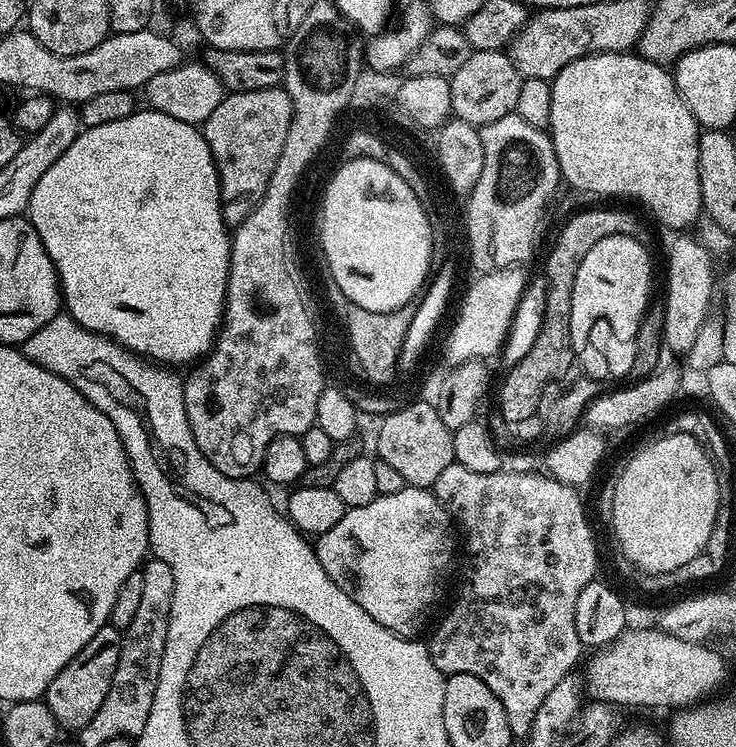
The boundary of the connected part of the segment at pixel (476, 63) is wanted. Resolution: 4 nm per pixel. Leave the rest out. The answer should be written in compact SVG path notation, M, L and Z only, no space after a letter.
M473 51L465 65L450 77L453 115L462 121L483 126L511 115L517 106L521 75L505 51Z

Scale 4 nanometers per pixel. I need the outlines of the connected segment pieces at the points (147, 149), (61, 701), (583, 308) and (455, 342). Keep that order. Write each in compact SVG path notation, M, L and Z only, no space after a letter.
M137 110L130 118L122 118L122 122L84 128L70 150L66 150L66 154L62 154L62 158L58 158L58 162L54 162L54 166L50 166L50 170L46 170L42 178L38 178L38 186L34 186L34 194L30 194L26 219L34 226L34 230L38 230L38 238L42 238L42 246L46 246L46 254L50 254L54 262L56 275L60 277L63 307L67 315L78 322L78 326L115 340L137 356L143 356L161 366L195 365L212 351L220 322L224 318L232 242L230 228L224 223L220 205L220 179L216 163L203 131L197 125L178 122L178 118L170 118L170 114Z
M105 626L58 670L54 682L45 690L42 697L47 704L50 714L54 714L57 725L61 729L72 728L78 730L98 714L102 702L106 702L106 694L110 694L110 686L114 682L114 670L118 670L118 654L122 654L124 641L121 629Z
M635 236L602 238L602 242L596 243L586 253L586 258L582 258L582 266L578 266L578 274L574 277L574 298L570 298L570 342L573 349L579 350L589 344L591 336L588 335L599 320L605 320L614 335L628 342L635 341L636 332L644 321L644 312L650 303L648 291L652 288L652 260L640 243Z
M498 268L494 272L477 275L477 280L468 288L464 296L464 305L456 316L456 325L448 336L448 364L455 366L468 360L483 361L484 356L494 357L504 347L512 328L512 319L518 309L519 299L522 298L526 285L525 269Z

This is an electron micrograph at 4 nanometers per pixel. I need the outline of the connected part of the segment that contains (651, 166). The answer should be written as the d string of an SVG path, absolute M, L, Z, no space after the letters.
M631 51L599 52L593 56L583 56L570 62L570 66L563 68L550 83L552 97L550 98L550 122L547 131L552 137L554 154L565 185L573 184L580 192L597 192L600 196L633 196L634 199L641 200L668 228L688 230L691 229L688 227L696 219L701 219L704 203L702 202L702 186L698 178L698 142L702 129L696 123L694 114L690 114L686 102L678 94L673 73L665 65L645 60L643 56L633 54Z

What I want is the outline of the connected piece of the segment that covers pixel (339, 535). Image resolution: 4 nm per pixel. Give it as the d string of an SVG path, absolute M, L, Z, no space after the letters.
M405 486L398 490L398 494L376 496L374 502L366 502L366 506L347 509L338 526L315 537L314 547L318 562L322 562L322 570L326 570L338 590L350 594L350 598L354 598L374 622L386 626L386 630L412 638L427 622L428 611L435 606L452 572L456 548L458 552L458 540L452 537L452 528L454 532L454 521L435 492Z

